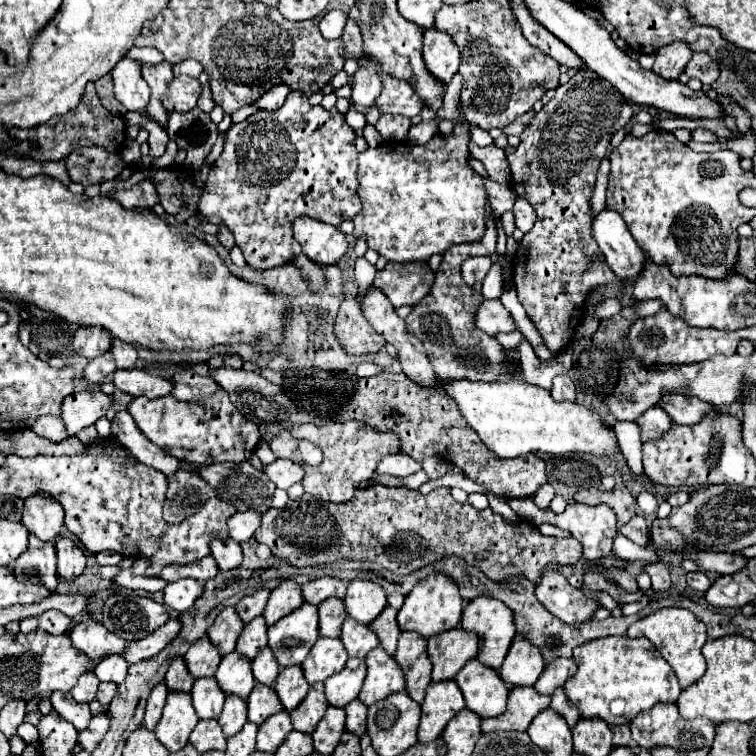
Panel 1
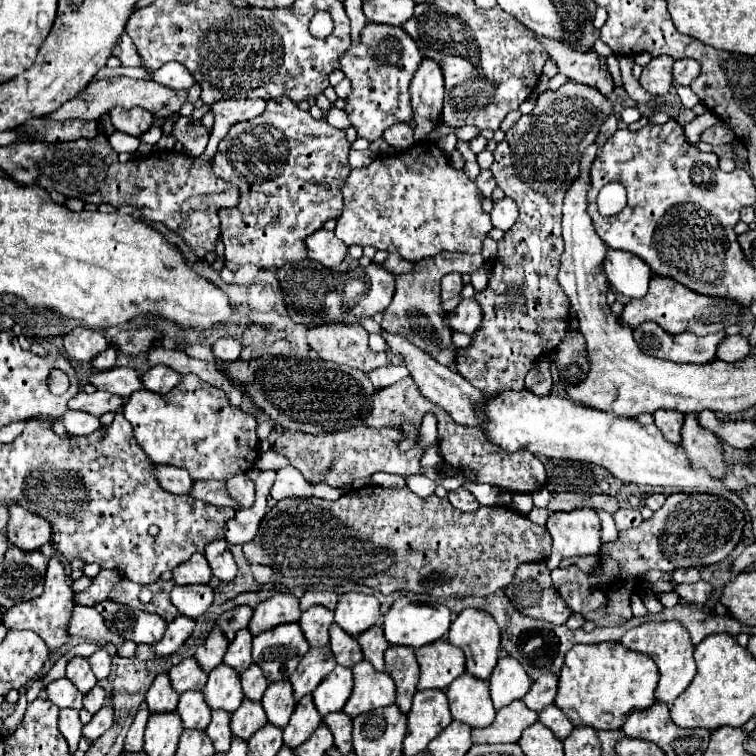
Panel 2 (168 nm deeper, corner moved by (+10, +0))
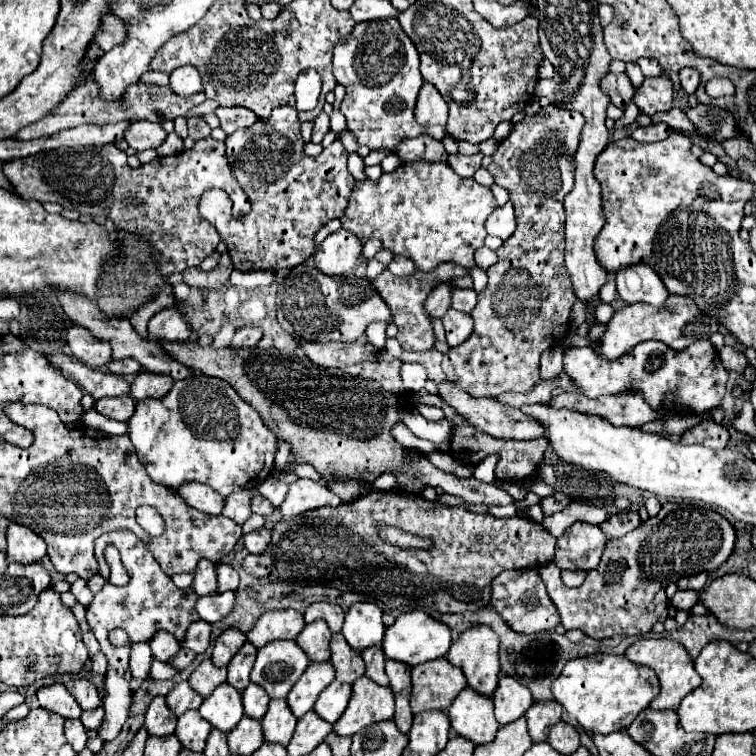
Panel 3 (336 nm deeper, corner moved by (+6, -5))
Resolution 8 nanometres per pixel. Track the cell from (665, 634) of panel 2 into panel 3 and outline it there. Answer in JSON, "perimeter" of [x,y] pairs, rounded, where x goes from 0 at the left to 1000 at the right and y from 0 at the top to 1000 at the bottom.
{"perimeter":[[[847,845],[836,856],[831,856],[825,866],[836,877],[860,882],[873,898],[873,917],[868,925],[862,925],[860,938],[897,938],[899,927],[926,906],[926,893],[921,890],[907,858],[902,858],[902,853],[889,845]]]}

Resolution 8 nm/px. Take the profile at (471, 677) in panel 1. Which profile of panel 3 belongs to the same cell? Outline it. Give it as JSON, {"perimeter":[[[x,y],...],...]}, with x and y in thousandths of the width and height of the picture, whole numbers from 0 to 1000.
{"perimeter":[[[616,909],[593,938],[595,962],[603,972],[624,980],[627,985],[640,985],[653,980],[659,967],[659,954],[653,951],[653,933],[648,922],[627,917]]]}

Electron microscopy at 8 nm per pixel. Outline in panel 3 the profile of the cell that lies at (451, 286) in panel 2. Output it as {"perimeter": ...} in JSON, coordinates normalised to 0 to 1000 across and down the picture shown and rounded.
{"perimeter":[[[595,374],[579,377],[569,388],[569,393],[563,396],[563,417],[571,419],[571,422],[582,422],[595,409],[595,388],[598,388]]]}

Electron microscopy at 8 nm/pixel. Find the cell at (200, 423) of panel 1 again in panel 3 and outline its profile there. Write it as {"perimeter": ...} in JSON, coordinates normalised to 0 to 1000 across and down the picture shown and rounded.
{"perimeter":[[[254,493],[241,504],[230,504],[225,520],[220,520],[214,528],[183,530],[180,546],[169,557],[169,575],[204,639],[235,647],[259,636],[278,642],[296,657],[315,647],[336,647],[352,631],[357,631],[362,620],[362,602],[368,597],[368,578],[357,573],[344,549],[317,528],[307,509],[267,493]]]}

